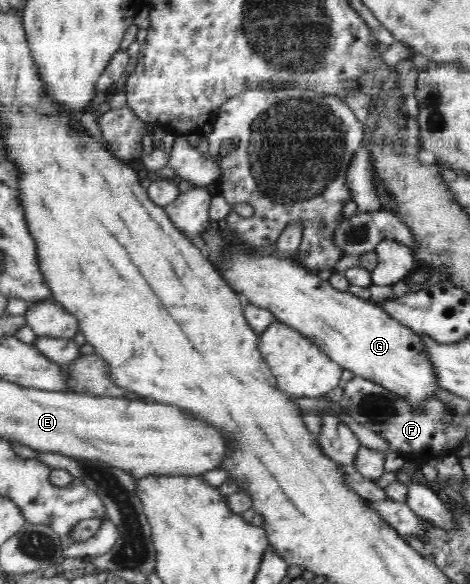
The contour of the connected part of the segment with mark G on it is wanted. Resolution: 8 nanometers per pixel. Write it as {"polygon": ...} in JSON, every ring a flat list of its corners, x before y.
{"polygon":[[226,244,222,252,222,276,229,288,245,301,260,308,268,309,281,323,299,330,306,338,320,347,336,364,360,375,374,383,378,383,390,392,406,397,412,407,425,402,428,397,436,397,439,386,433,372,433,365,425,353,424,344,419,335,392,318,384,309,372,301,357,298,350,292,337,290,330,282,322,280,318,274,308,272,305,266,294,264,292,260,278,258,276,254,268,256,252,256,254,252,244,244]]}

